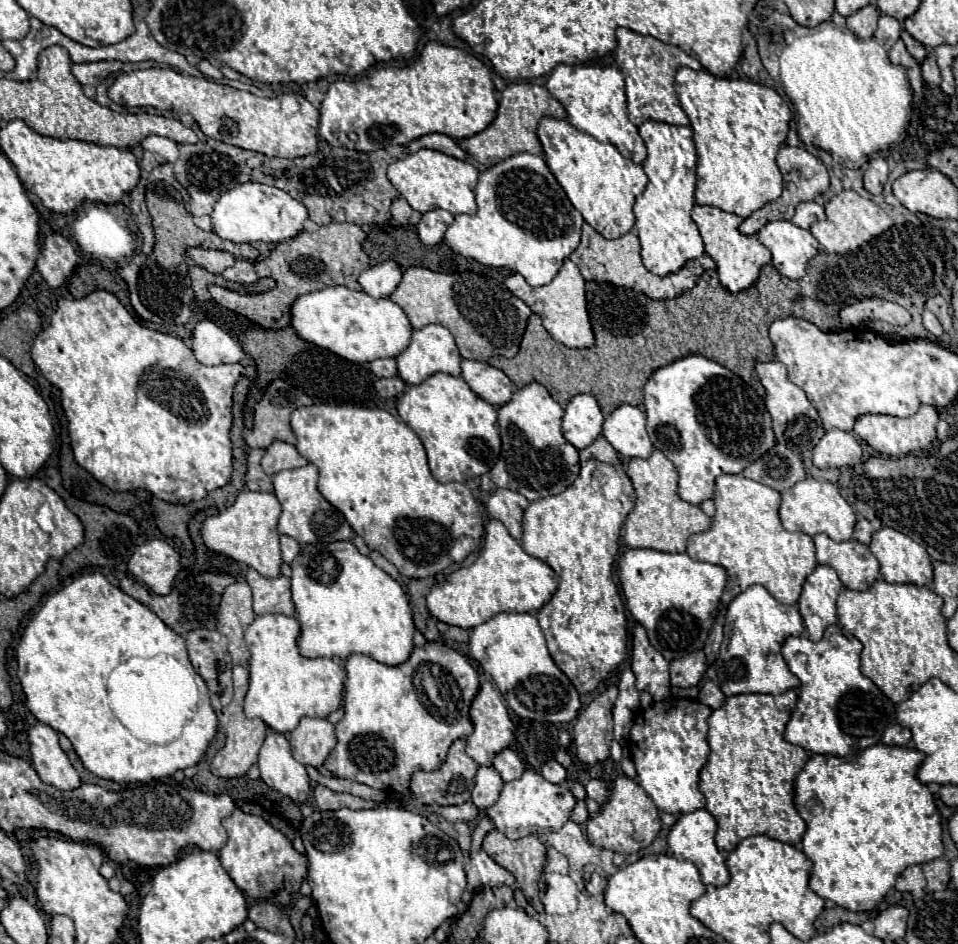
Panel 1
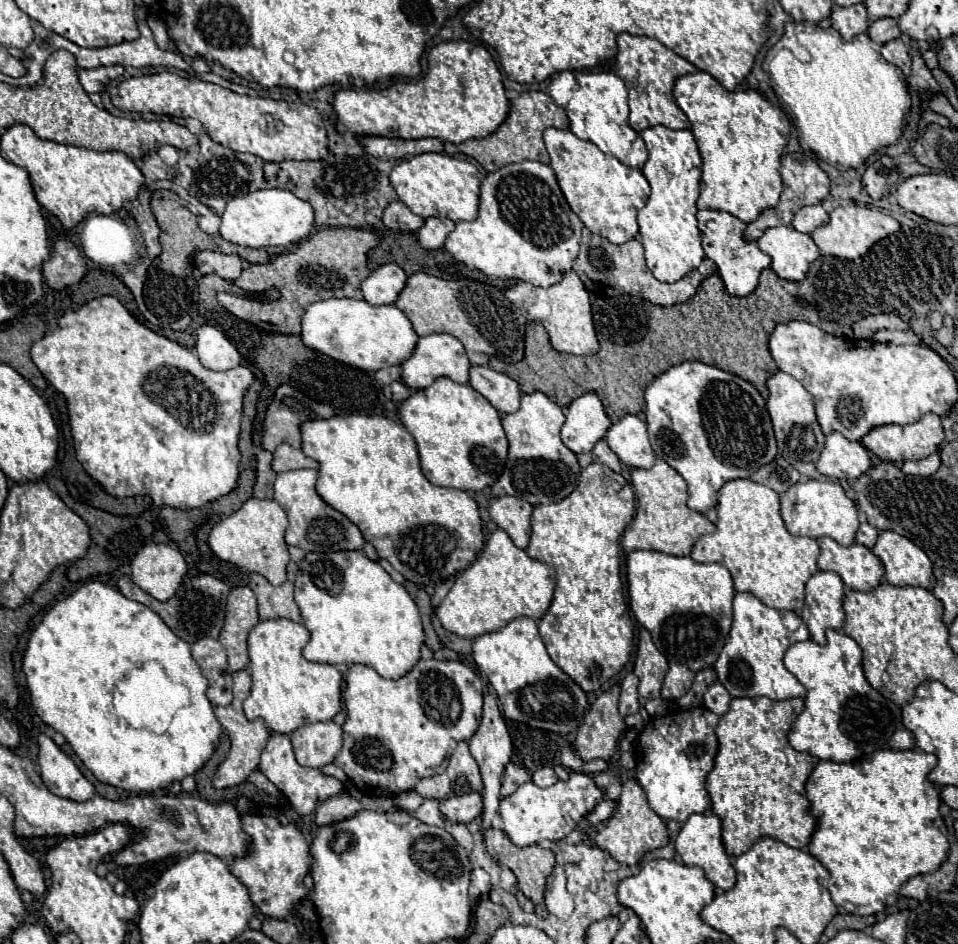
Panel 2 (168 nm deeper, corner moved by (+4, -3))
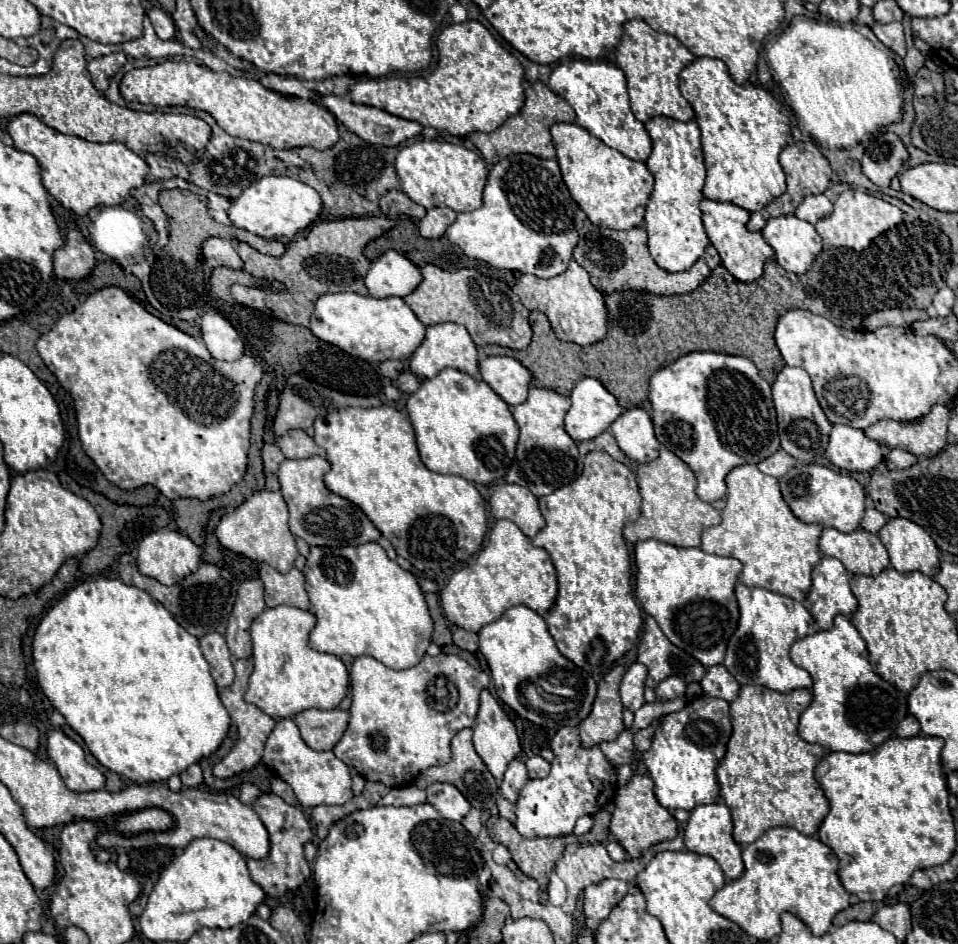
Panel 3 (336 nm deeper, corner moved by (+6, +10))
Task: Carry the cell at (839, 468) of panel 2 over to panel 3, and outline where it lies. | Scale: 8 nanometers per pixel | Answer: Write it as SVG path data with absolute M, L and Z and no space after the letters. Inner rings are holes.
M834 424L824 456L840 470L872 472L884 458L884 452L880 444L866 438L862 430Z

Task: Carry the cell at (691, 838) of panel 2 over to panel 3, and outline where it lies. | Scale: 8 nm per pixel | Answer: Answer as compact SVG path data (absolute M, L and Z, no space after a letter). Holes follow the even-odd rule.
M706 804L706 806L696 806L694 810L690 810L690 818L688 818L688 824L686 824L686 830L684 830L684 846L690 850L690 852L696 852L696 854L706 854L710 858L714 858L724 876L734 880L742 874L744 870L744 864L742 864L742 848L734 842L732 838L732 818L730 818L730 810L726 808L726 804Z

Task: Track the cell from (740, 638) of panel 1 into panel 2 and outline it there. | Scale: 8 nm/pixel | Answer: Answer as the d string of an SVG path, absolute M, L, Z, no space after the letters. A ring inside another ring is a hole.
M736 593L732 629L714 665L718 681L728 689L732 697L768 697L774 701L784 701L792 697L804 699L804 685L784 667L782 659L792 641L808 639L808 627L795 612L766 607L750 593Z

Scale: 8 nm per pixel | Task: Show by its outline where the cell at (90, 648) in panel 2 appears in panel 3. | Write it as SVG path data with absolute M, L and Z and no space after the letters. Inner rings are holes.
M118 578L86 580L86 582L78 584L76 588L72 588L70 592L66 592L40 620L34 640L32 640L32 658L34 658L36 678L38 678L42 692L46 694L50 704L66 718L68 726L82 736L82 740L86 742L86 746L94 754L94 758L108 770L112 770L120 776L126 776L128 780L132 780L136 784L162 782L162 780L168 780L172 774L180 774L190 764L198 762L204 756L210 756L220 746L220 742L224 740L224 736L230 728L230 716L218 698L216 684L210 676L210 666L200 652L198 640L192 634L188 634L160 602L156 602L156 600L152 602L152 598L144 590L140 590L136 586L128 586Z

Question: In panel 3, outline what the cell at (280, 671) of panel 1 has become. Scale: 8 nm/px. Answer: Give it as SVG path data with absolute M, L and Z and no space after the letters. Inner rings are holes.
M294 606L266 608L254 618L250 626L254 672L248 682L244 700L256 704L262 712L280 718L294 718L308 708L332 710L340 704L348 690L348 670L338 656L316 652L308 646L308 634L314 628L316 618L310 610Z

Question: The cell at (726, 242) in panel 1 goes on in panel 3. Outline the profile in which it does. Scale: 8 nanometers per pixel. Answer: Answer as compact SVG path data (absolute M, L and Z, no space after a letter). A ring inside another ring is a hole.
M706 198L700 202L700 210L702 210L702 222L704 222L706 234L710 238L710 244L718 250L724 268L740 282L752 282L752 280L760 278L762 266L770 256L774 256L774 250L764 242L760 232L750 232L746 228L750 214L736 204L714 202L714 200L706 200Z

